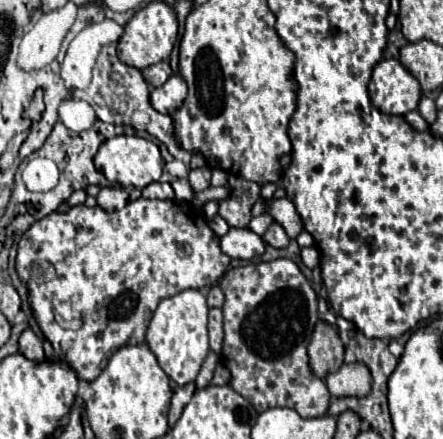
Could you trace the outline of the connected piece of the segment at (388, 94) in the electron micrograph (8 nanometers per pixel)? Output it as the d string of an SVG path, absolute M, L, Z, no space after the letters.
M383 58L375 64L369 82L369 96L375 108L385 114L403 116L417 108L421 100L419 82L395 58Z

